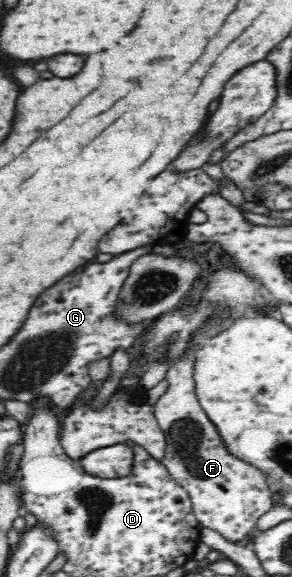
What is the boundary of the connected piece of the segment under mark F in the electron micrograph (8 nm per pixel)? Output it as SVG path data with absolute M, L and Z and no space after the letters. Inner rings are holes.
M185 354L177 364L169 367L168 389L153 408L166 440L161 462L175 482L188 492L201 526L217 531L232 543L247 543L257 520L273 506L266 476L227 452L215 425L199 404L193 378L194 360L195 354Z

